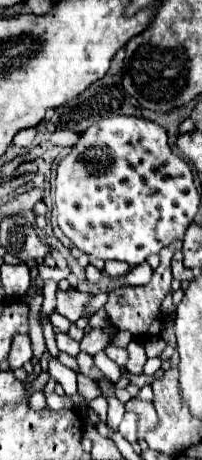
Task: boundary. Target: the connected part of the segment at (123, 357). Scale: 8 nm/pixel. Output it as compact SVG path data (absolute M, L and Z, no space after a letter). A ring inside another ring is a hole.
M109 345L109 347L105 349L105 353L107 353L107 357L109 357L111 361L115 361L121 369L125 367L125 361L127 361L127 351L125 351L125 349L119 349L119 347L115 347L115 345Z

